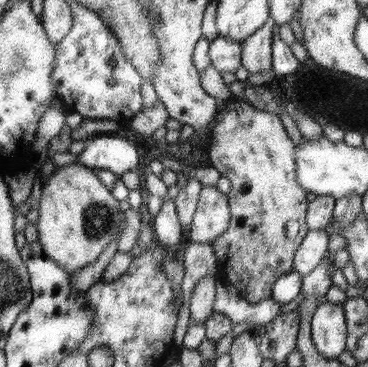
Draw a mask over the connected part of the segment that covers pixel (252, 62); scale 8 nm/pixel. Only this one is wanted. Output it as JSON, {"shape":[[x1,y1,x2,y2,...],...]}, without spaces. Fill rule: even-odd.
{"shape":[[273,18,265,26,241,43,241,64,249,74,262,74,272,70,271,50,273,34,278,26]]}

